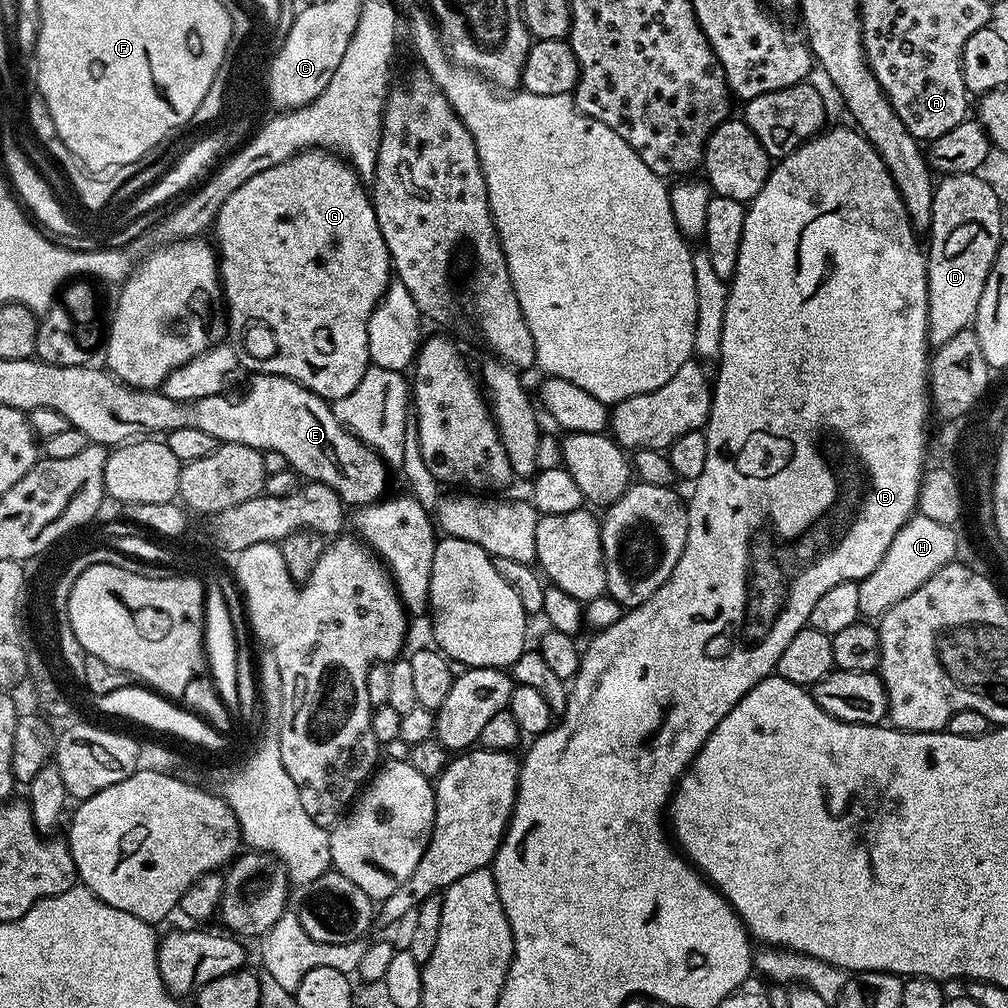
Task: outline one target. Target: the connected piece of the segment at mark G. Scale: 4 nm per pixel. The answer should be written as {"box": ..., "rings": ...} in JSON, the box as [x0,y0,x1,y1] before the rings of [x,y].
{"box":[214,148,394,402],"rings":[[[310,148],[292,157],[291,160],[287,160],[284,164],[274,166],[270,170],[262,170],[262,174],[254,174],[254,178],[242,182],[242,186],[238,186],[238,190],[234,190],[234,194],[230,194],[230,198],[226,198],[226,202],[222,202],[222,206],[218,210],[218,214],[214,221],[214,233],[216,232],[214,244],[218,249],[218,267],[220,269],[220,278],[222,281],[222,300],[226,305],[226,332],[236,352],[240,355],[239,367],[244,370],[249,368],[249,373],[252,374],[265,372],[266,374],[278,374],[279,376],[285,376],[291,380],[296,380],[299,384],[306,386],[314,394],[318,394],[322,399],[329,402],[339,402],[342,398],[346,398],[346,394],[350,394],[350,390],[354,390],[354,386],[358,386],[358,382],[362,382],[362,374],[366,374],[366,370],[370,367],[370,361],[368,359],[368,324],[374,318],[376,303],[382,299],[384,291],[387,290],[394,276],[392,259],[388,257],[388,247],[382,238],[382,230],[378,230],[378,218],[374,214],[374,206],[372,205],[365,185],[363,188],[360,184],[363,183],[361,177],[357,176],[355,169],[350,167],[347,163],[344,163],[337,155],[334,155],[328,150]]]}

